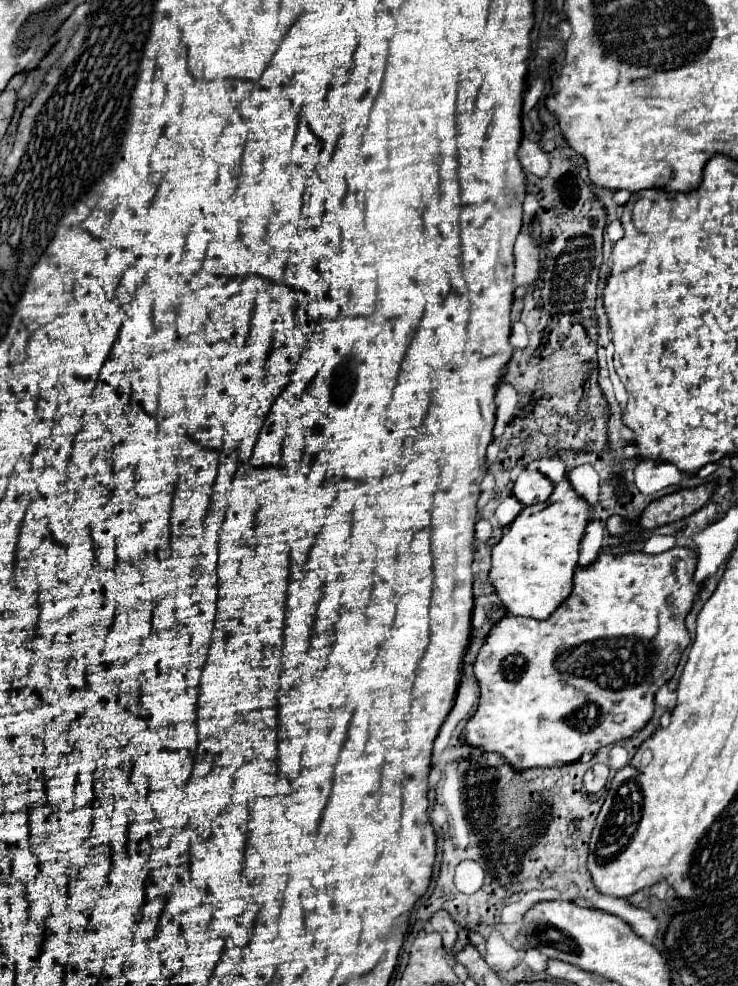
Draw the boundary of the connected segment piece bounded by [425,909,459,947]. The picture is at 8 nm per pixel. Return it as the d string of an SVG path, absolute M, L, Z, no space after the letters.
M439 909L431 915L431 919L425 923L427 931L437 931L443 937L443 945L445 947L453 947L455 939L457 939L457 929L459 925L449 917L449 913L445 909Z

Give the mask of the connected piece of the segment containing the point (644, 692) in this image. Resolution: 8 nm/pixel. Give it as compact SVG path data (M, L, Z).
M681 547L669 549L669 551L659 553L659 555L647 555L647 553L635 551L635 553L625 553L621 557L615 557L609 553L601 553L599 559L595 563L591 563L589 567L577 567L575 569L571 595L555 609L555 613L551 613L549 619L537 621L537 619L523 619L523 617L505 615L501 621L497 621L491 627L491 631L487 633L485 643L479 649L477 659L473 663L473 673L475 673L475 679L479 683L481 697L479 697L479 705L477 705L475 715L467 721L467 725L461 733L461 741L465 741L471 747L477 747L477 749L499 753L515 769L531 769L531 767L555 767L555 765L573 763L585 751L595 753L603 745L631 737L635 731L643 729L645 723L653 717L655 693L659 691L659 687L663 683L667 683L673 677L675 667L679 663L679 657L681 657L683 649L689 645L689 633L685 629L685 615L689 613L693 599L699 593L699 585L693 583L695 563L697 563L695 553L689 549L681 549Z

